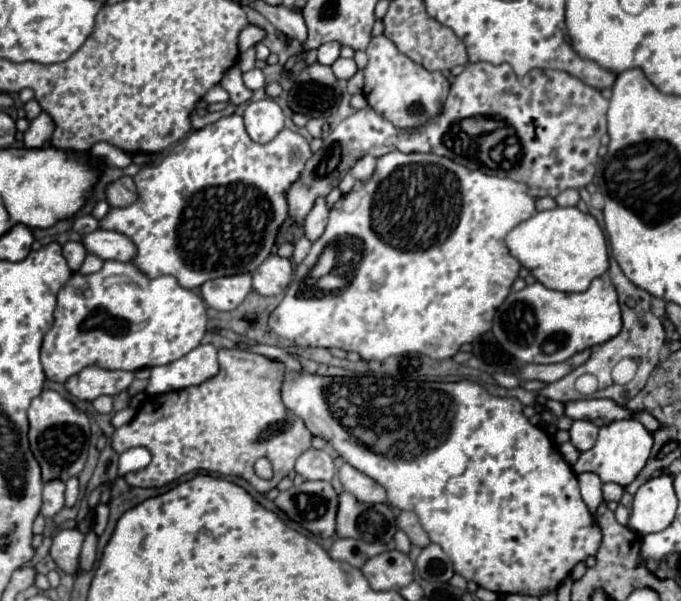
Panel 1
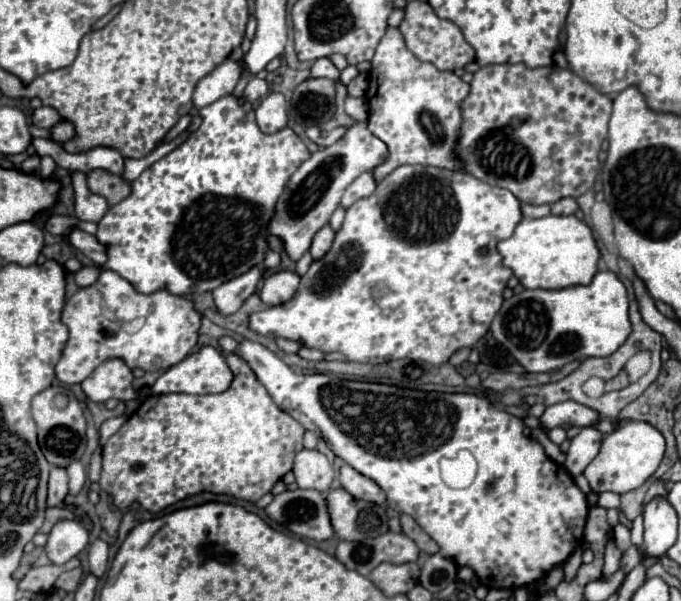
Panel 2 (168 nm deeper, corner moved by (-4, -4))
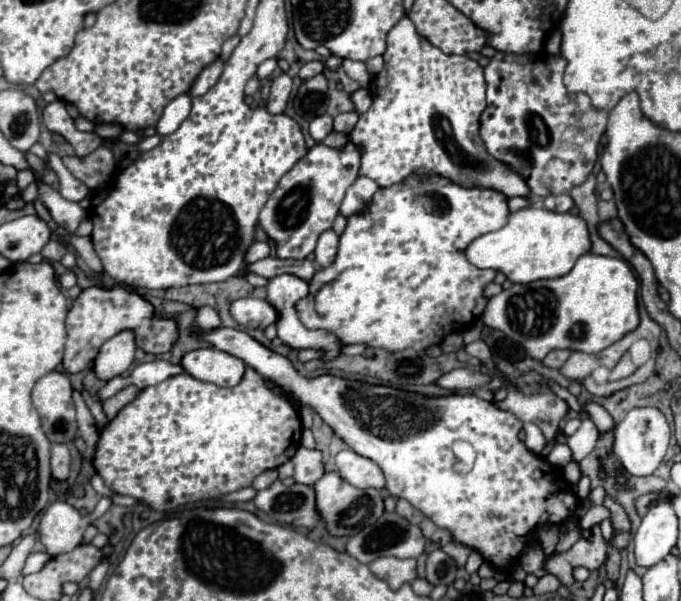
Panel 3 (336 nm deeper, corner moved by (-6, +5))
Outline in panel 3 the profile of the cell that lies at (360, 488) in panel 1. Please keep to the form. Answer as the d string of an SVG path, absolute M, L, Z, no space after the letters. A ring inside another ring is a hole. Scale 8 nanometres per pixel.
M347 448L337 454L335 462L339 474L355 488L377 488L377 490L385 488L385 476L373 460L363 458Z

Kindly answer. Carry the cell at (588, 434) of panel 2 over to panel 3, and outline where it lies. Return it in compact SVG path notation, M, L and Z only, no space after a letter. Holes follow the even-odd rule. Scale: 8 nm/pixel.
M583 420L581 428L573 436L567 438L567 446L573 452L573 460L581 462L587 454L591 454L595 444L597 444L597 440L599 440L597 426L591 420Z

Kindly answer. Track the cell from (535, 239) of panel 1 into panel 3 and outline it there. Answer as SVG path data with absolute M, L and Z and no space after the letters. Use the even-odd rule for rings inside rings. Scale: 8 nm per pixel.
M523 208L513 212L505 228L479 236L465 250L469 262L477 268L501 270L517 284L565 276L577 262L577 256L587 252L591 252L587 222L571 212L551 212L547 208Z

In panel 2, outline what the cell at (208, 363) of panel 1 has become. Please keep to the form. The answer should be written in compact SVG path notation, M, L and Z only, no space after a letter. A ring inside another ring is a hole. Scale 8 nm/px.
M201 347L181 363L167 369L151 387L153 395L163 393L223 393L229 389L233 373L225 357L215 347Z

